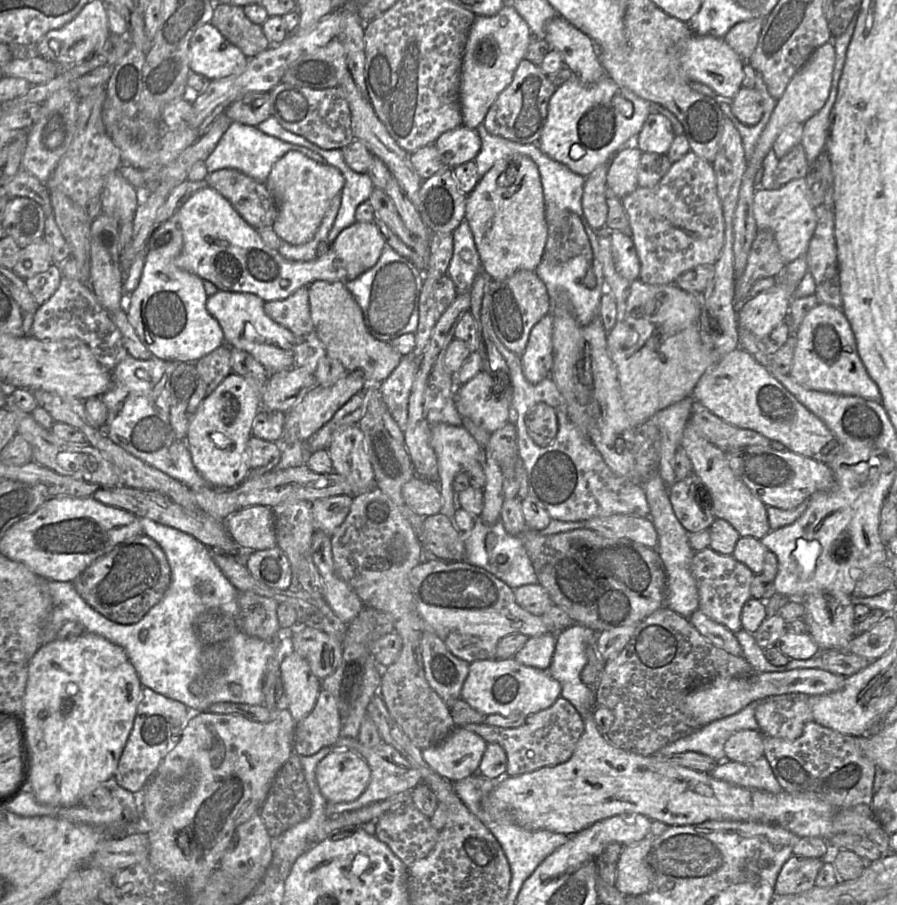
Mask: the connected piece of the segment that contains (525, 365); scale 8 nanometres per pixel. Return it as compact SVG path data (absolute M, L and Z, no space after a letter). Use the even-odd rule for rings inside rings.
M548 313L531 329L527 345L520 355L523 374L528 382L537 384L550 376L553 366L553 316Z

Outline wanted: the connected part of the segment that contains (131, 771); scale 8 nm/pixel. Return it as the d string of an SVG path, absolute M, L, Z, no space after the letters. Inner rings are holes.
M143 687L132 730L113 776L116 783L131 792L140 791L176 743L192 713L183 703Z

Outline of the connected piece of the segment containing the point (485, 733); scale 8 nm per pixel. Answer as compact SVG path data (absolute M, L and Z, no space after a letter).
M559 697L550 707L527 716L523 725L505 728L486 723L461 725L480 735L487 743L500 744L507 754L507 776L516 776L545 766L554 766L570 759L584 732L584 721L576 708Z

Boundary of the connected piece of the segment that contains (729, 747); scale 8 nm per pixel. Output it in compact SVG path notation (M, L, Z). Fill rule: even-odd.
M758 729L734 733L725 743L726 760L752 763L764 756L764 734Z

